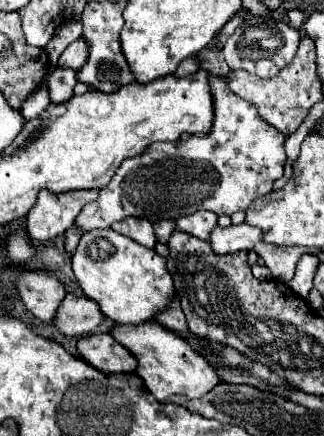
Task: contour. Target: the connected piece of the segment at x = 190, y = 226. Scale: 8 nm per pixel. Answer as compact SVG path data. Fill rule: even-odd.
M200 210L196 214L178 218L176 220L176 230L186 232L186 234L192 234L192 236L196 236L200 240L208 240L210 230L216 226L216 220L218 220L216 214L212 214L208 210Z

